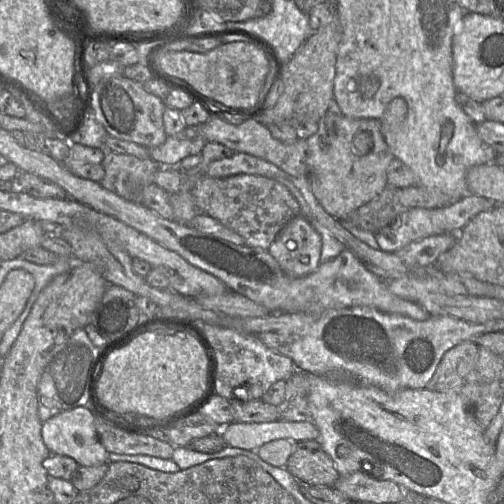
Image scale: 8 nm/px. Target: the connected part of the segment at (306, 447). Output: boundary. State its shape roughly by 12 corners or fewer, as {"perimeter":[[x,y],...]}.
{"perimeter":[[317,440],[295,443],[285,467],[299,482],[333,487],[339,477]]}

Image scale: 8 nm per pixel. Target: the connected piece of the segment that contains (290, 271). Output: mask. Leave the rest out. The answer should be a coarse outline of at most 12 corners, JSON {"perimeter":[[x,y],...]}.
{"perimeter":[[299,215],[268,251],[288,276],[318,268],[319,233]]}

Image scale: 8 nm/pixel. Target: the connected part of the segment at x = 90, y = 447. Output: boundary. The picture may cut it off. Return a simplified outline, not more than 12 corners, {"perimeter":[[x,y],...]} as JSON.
{"perimeter":[[86,406],[42,423],[51,454],[109,464]]}

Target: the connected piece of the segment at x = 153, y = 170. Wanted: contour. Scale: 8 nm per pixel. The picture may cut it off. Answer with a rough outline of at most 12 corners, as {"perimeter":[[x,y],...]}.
{"perimeter":[[108,152],[100,185],[142,204],[161,165]]}

